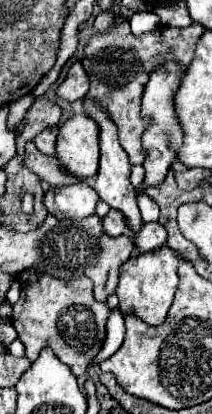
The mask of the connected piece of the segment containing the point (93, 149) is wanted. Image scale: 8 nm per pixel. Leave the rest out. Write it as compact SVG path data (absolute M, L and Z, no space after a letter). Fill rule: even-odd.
M76 114L60 126L56 158L74 178L88 180L98 172L98 124L86 114Z

